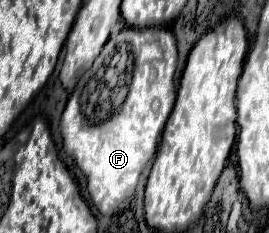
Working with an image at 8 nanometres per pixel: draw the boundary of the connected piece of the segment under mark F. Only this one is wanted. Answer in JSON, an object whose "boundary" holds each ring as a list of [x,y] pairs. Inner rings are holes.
{"boundary":[[[126,27],[118,35],[108,39],[108,43],[104,45],[102,53],[96,57],[92,67],[102,67],[102,63],[110,59],[110,51],[114,51],[118,43],[130,43],[130,47],[134,47],[134,59],[138,59],[138,63],[134,63],[134,83],[130,83],[130,95],[126,95],[126,103],[122,103],[122,111],[118,111],[118,115],[114,115],[110,123],[102,123],[102,127],[86,127],[86,123],[82,123],[82,111],[78,111],[78,91],[72,91],[60,121],[64,149],[70,157],[74,157],[76,165],[86,175],[90,199],[100,213],[118,211],[120,207],[114,207],[114,205],[134,195],[138,177],[146,167],[146,163],[154,157],[164,123],[176,101],[174,71],[176,71],[178,53],[176,53],[174,35],[162,27],[156,27],[156,29]],[[152,41],[158,41],[162,49],[160,61],[140,57],[142,45]]]}

